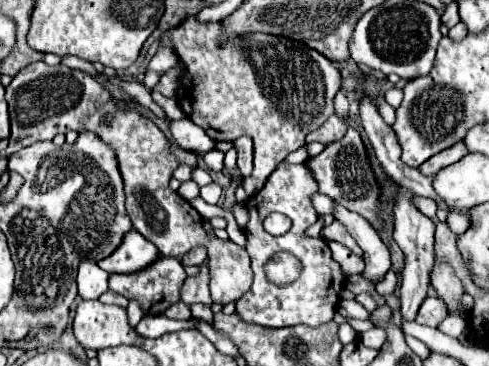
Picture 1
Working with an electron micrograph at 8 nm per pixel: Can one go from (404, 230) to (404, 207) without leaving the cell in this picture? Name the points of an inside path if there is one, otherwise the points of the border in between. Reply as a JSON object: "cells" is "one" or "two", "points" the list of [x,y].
{"cells":"one","points":[[405,219]]}

